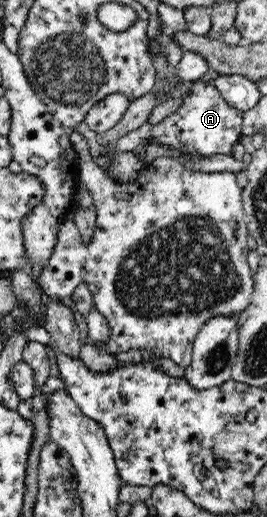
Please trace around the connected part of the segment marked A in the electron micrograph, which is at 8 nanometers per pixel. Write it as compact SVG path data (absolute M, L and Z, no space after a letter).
M193 83L184 105L154 126L149 141L165 143L173 150L181 149L193 155L228 155L242 134L243 112L231 107L211 83Z

